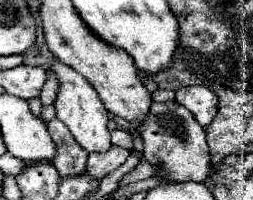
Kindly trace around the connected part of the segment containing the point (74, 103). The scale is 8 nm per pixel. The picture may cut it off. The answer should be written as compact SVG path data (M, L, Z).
M60 60L52 62L52 72L56 72L58 80L60 80L60 90L58 90L58 98L54 102L56 108L56 118L62 120L70 134L74 136L74 140L86 150L86 152L106 152L110 150L110 132L106 128L108 124L108 110L104 108L102 100L98 98L96 90L92 88L90 82L86 82L76 70L70 70L66 64L62 64Z

